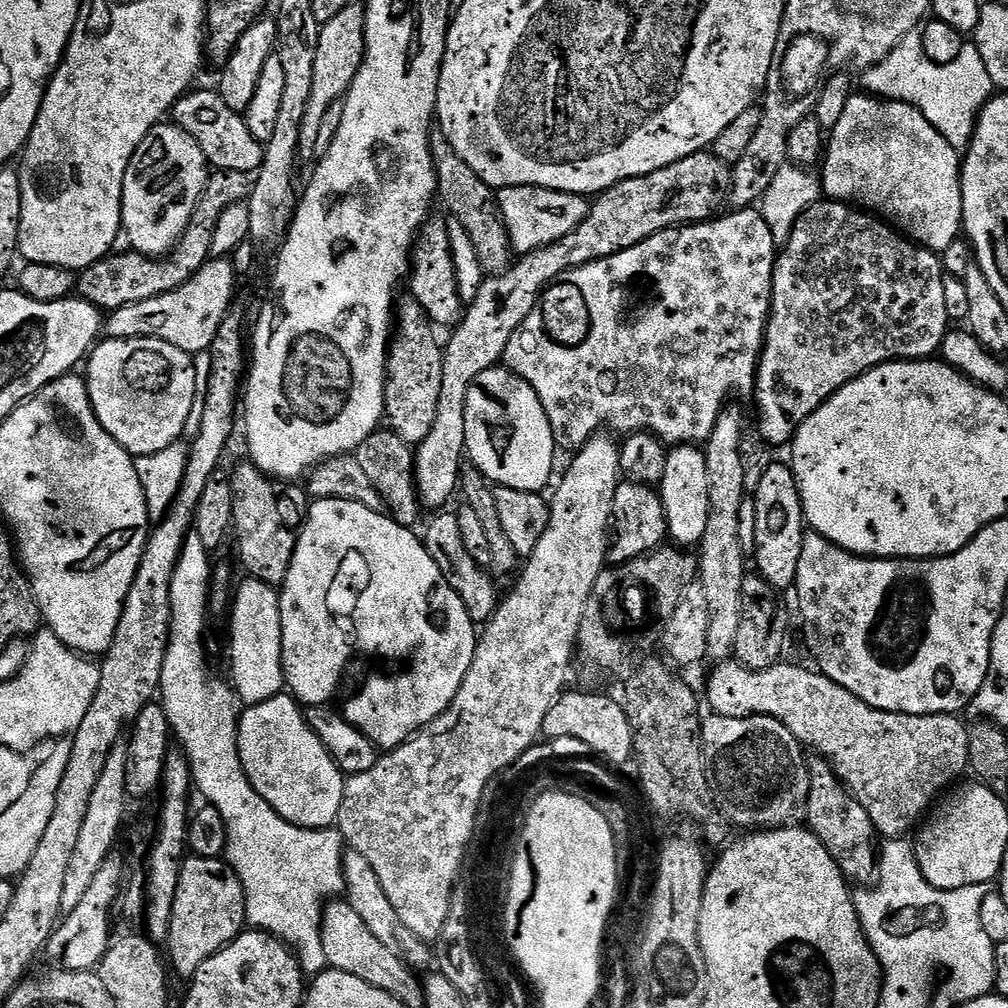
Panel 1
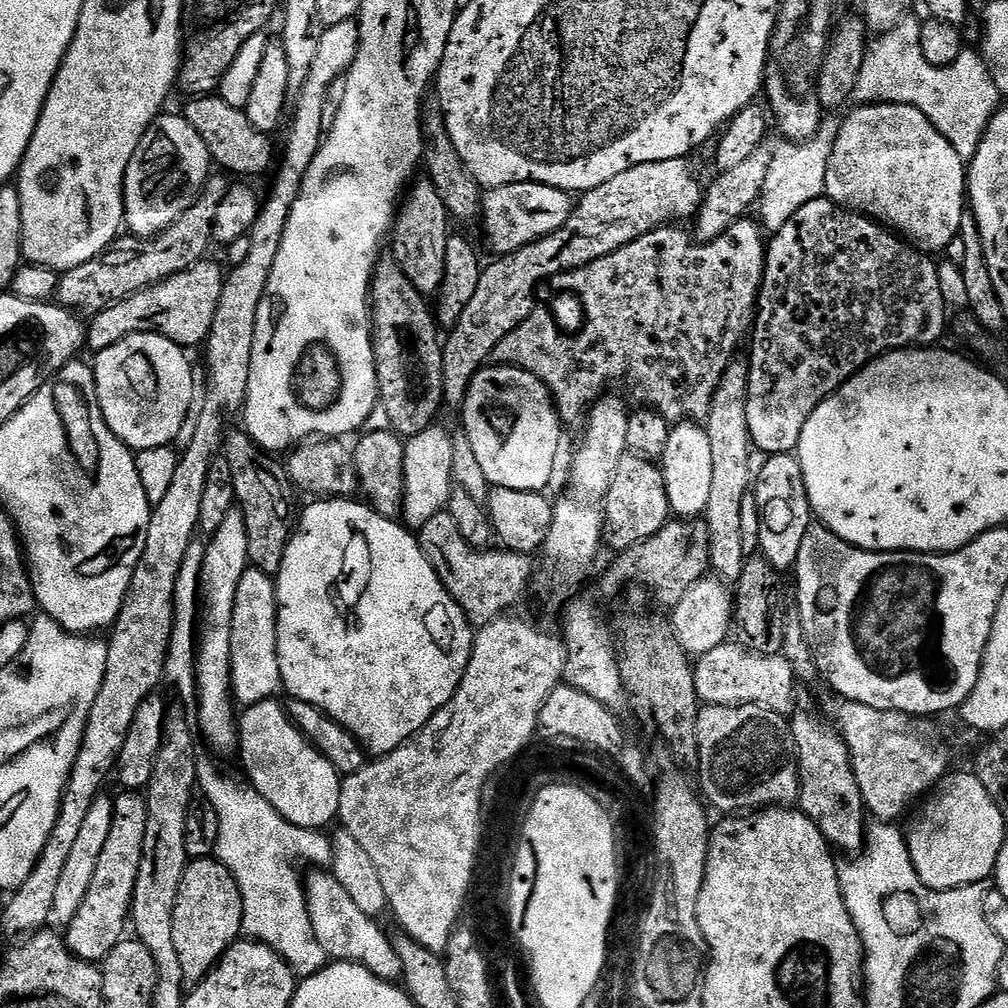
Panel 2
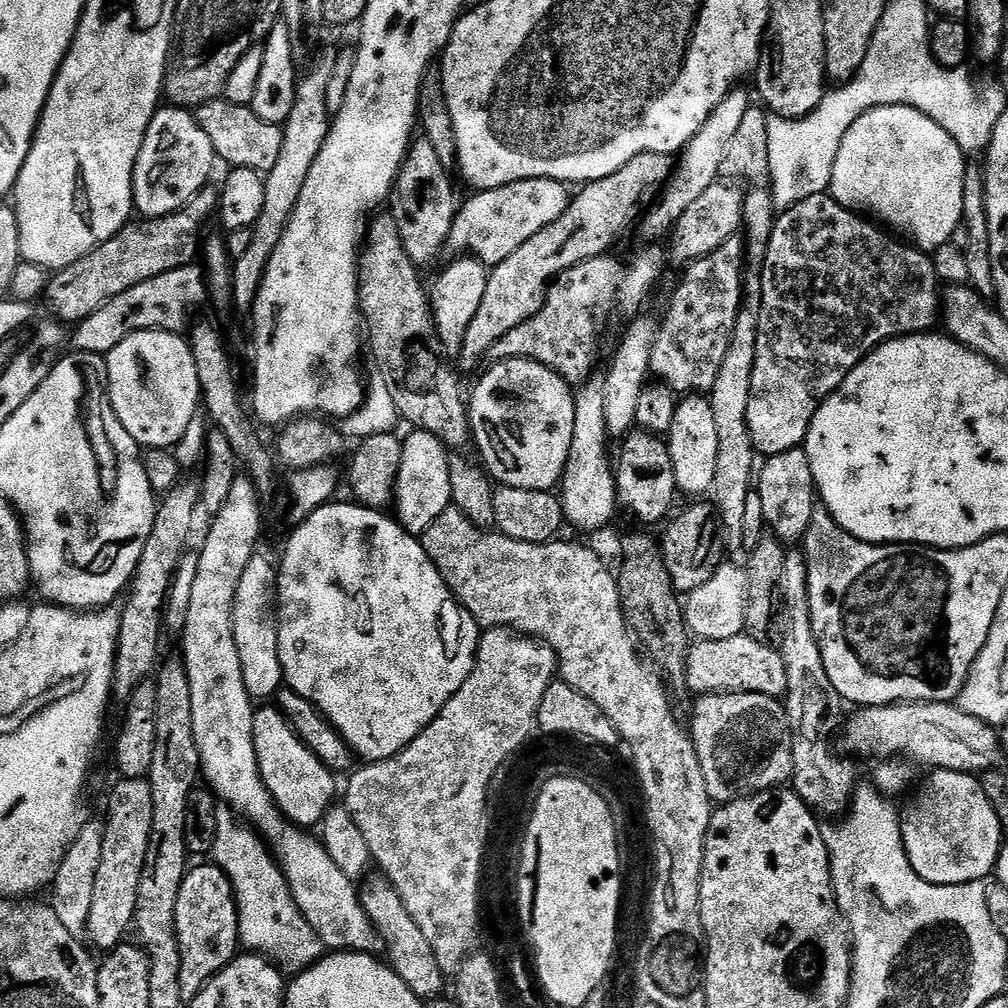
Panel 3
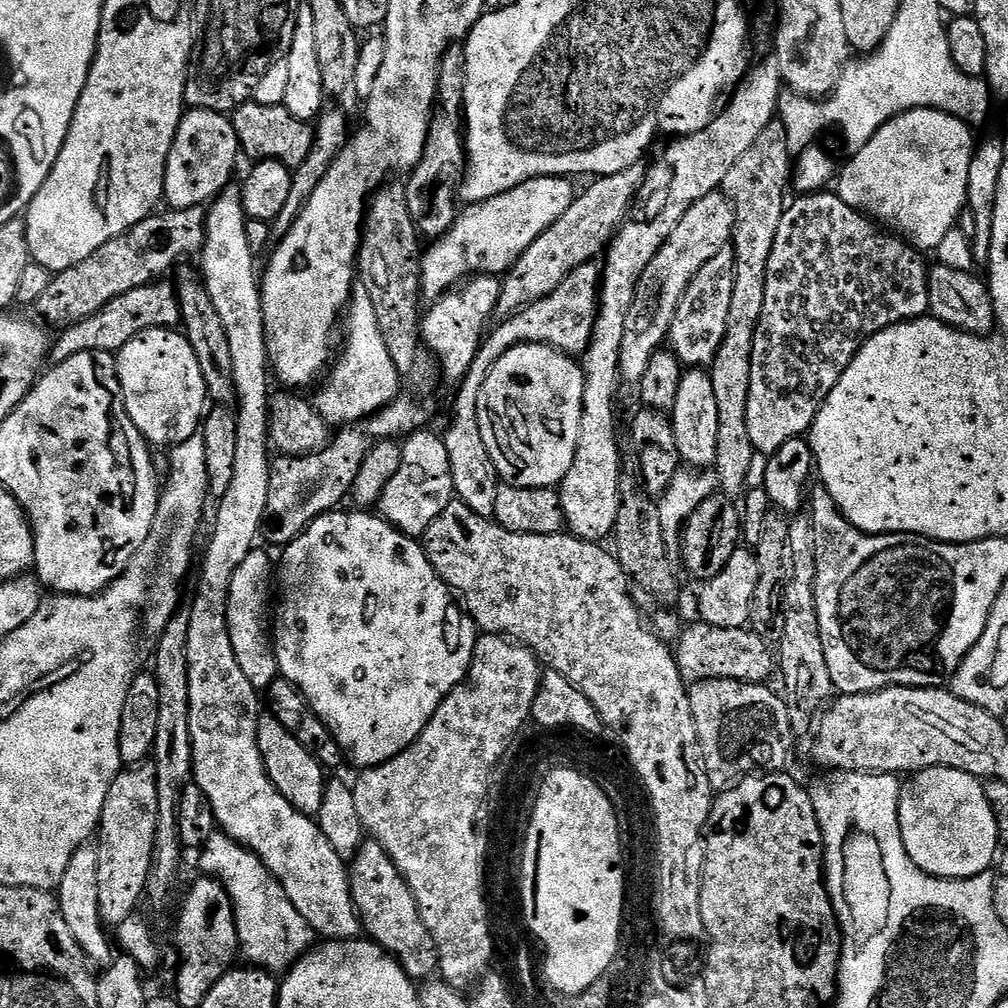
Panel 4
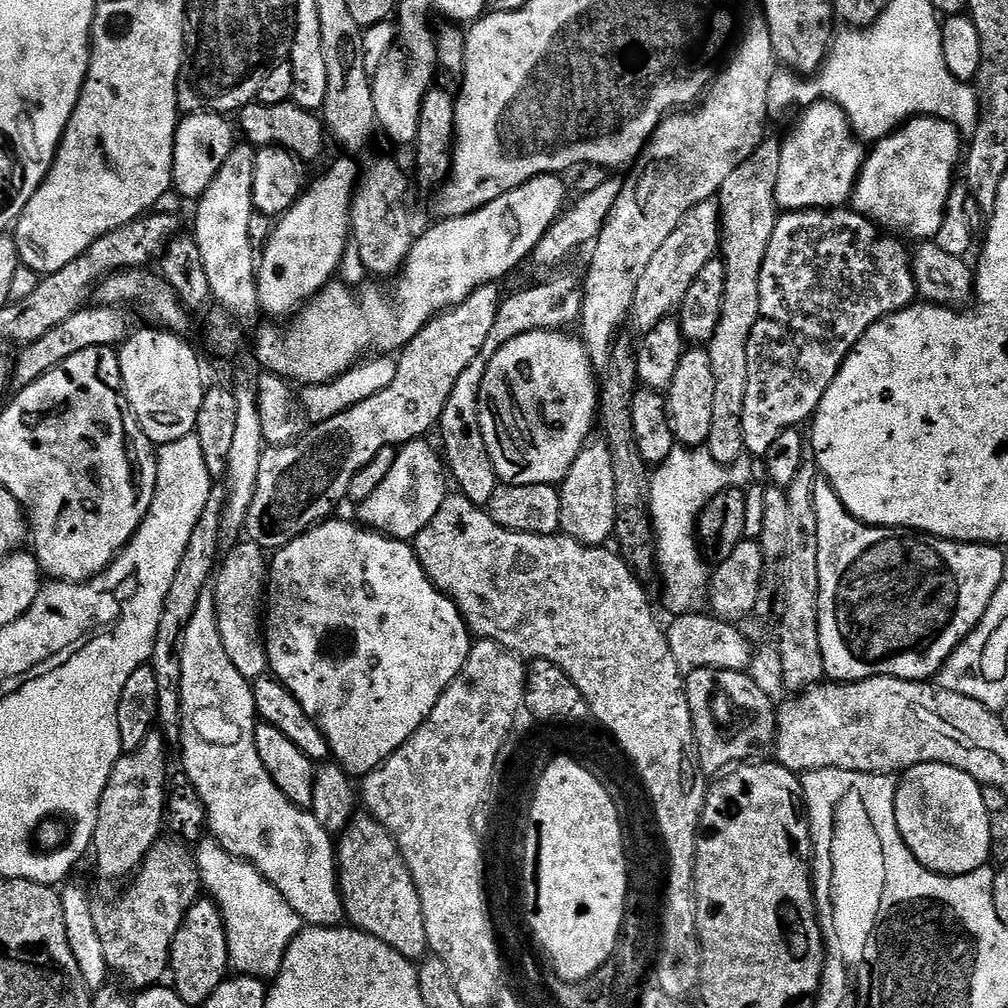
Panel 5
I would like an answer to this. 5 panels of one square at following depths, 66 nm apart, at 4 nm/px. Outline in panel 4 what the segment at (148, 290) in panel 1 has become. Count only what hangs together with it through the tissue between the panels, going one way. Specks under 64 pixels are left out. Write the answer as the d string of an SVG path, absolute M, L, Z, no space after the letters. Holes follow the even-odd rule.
M197 206L163 211L157 211L135 224L130 231L98 246L88 258L55 273L34 306L35 315L45 325L76 324L106 306L106 302L143 284L159 281L163 272L171 273L191 252L192 255L199 253L204 242L205 209Z

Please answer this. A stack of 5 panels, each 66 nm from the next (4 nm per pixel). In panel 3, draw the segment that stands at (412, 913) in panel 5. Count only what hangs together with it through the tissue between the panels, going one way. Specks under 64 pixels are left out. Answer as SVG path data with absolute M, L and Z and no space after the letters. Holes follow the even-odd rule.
M383 874L375 875L369 875L363 881L364 888L362 884L359 889L360 901L382 941L383 951L388 951L387 963L396 971L398 978L402 978L402 982L406 982L406 986L410 986L410 990L421 1000L427 1002L443 997L446 973L438 966L438 958L434 958L434 950L426 934L422 934L418 922L406 910L402 898L392 888L392 883Z

